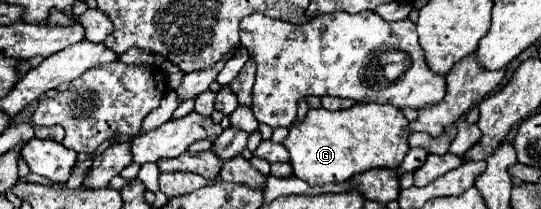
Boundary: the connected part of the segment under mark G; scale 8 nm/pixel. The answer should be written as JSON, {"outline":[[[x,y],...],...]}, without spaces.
{"outline":[[[355,104],[349,110],[329,112],[325,108],[309,108],[307,118],[299,126],[289,128],[289,136],[283,146],[291,154],[293,174],[305,180],[309,186],[323,186],[327,182],[347,182],[359,172],[373,168],[397,168],[409,150],[409,120],[403,112],[391,104]]]}

